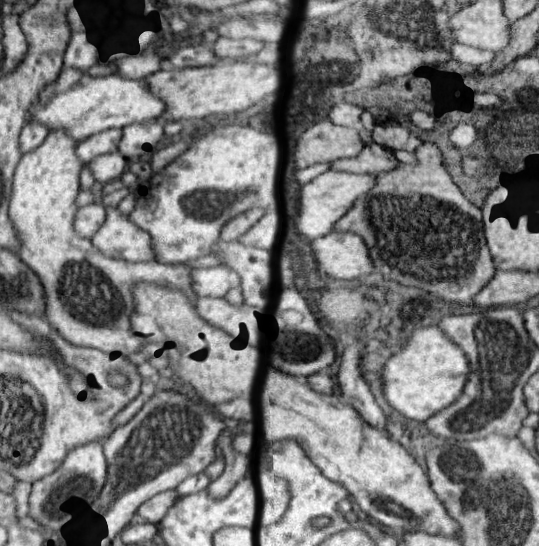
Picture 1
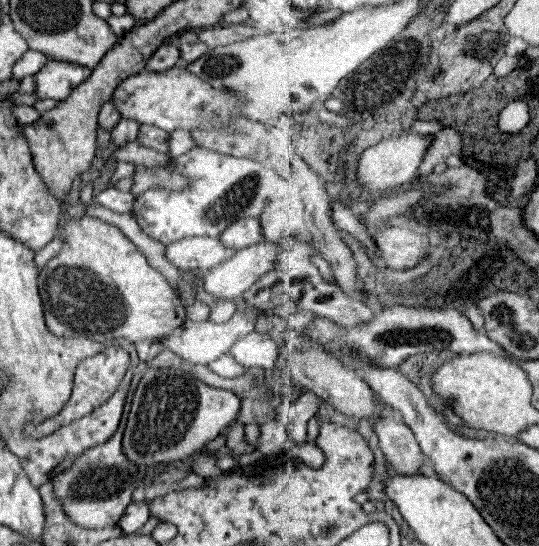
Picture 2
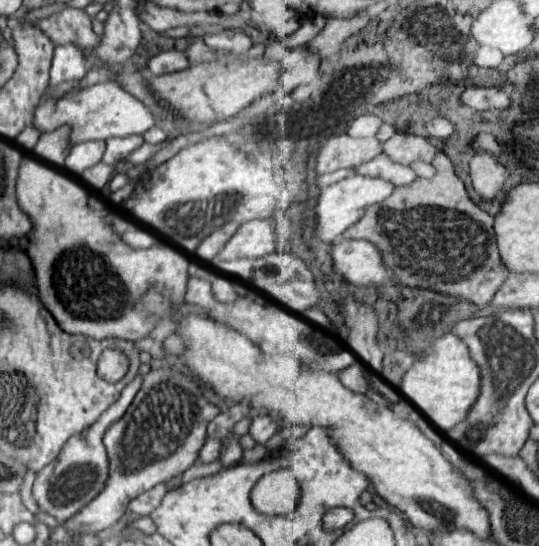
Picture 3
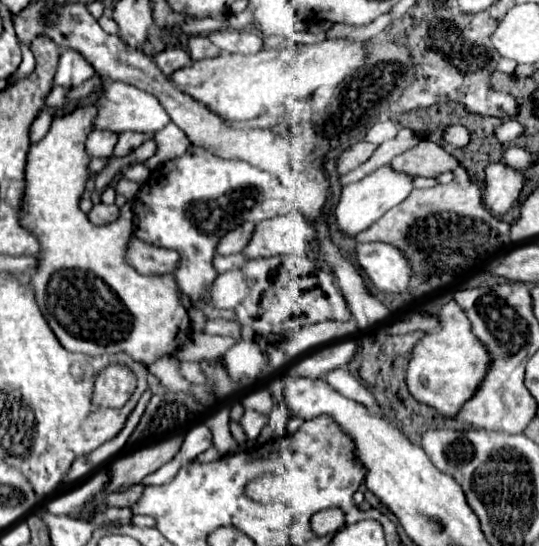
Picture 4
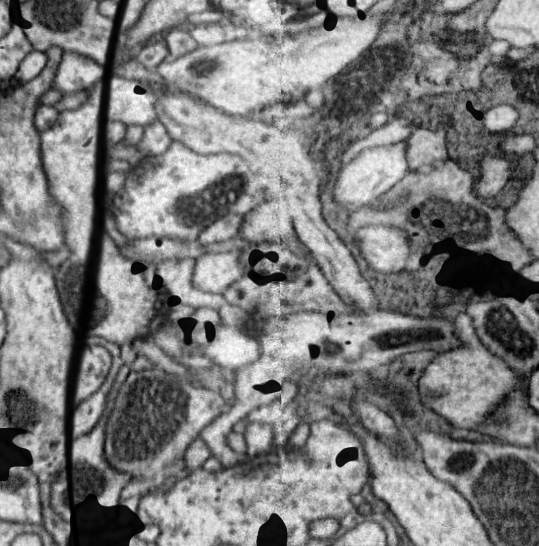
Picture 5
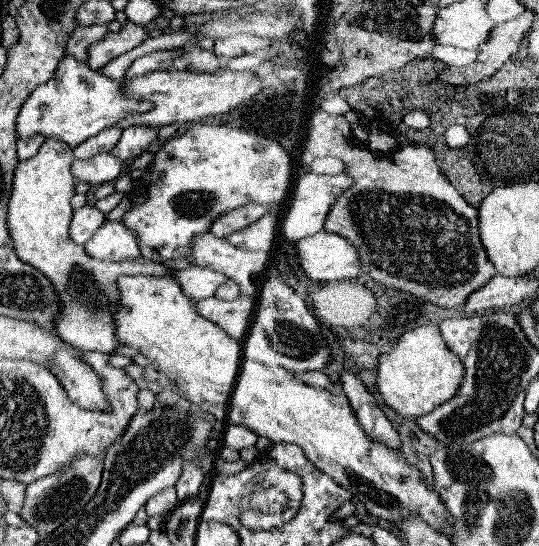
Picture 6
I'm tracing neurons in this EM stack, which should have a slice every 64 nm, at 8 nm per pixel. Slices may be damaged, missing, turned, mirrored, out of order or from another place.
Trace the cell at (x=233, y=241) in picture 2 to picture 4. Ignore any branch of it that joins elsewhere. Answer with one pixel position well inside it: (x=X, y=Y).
(x=236, y=241)

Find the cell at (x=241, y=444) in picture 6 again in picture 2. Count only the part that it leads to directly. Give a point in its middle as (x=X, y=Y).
(x=274, y=440)

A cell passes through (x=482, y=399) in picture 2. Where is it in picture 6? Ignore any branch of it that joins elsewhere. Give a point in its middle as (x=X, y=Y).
(x=421, y=373)

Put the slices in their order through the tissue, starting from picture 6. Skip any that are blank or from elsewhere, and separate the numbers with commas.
6, 1, 3, 4, 5, 2

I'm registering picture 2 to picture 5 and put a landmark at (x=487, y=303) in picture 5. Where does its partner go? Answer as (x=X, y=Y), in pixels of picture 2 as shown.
(x=491, y=303)

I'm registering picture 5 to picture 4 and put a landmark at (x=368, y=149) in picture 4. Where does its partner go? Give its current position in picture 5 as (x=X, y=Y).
(x=356, y=138)

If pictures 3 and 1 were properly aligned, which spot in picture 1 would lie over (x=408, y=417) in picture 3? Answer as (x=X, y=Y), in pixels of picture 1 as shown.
(x=389, y=428)

